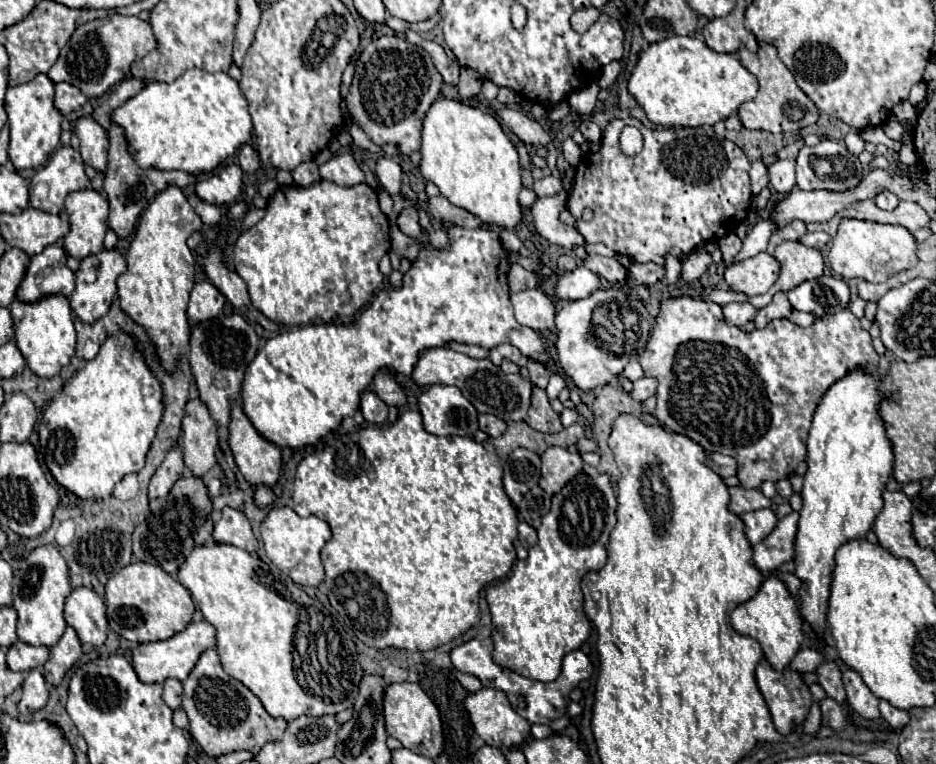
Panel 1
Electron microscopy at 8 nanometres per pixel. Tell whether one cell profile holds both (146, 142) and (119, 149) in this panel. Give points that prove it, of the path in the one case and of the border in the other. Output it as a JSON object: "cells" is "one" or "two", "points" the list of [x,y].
{"cells":"two","points":[[111,113],[113,121],[124,129],[127,141],[129,142],[129,151],[133,154],[133,159],[143,169],[156,167],[163,171],[175,170]]}

